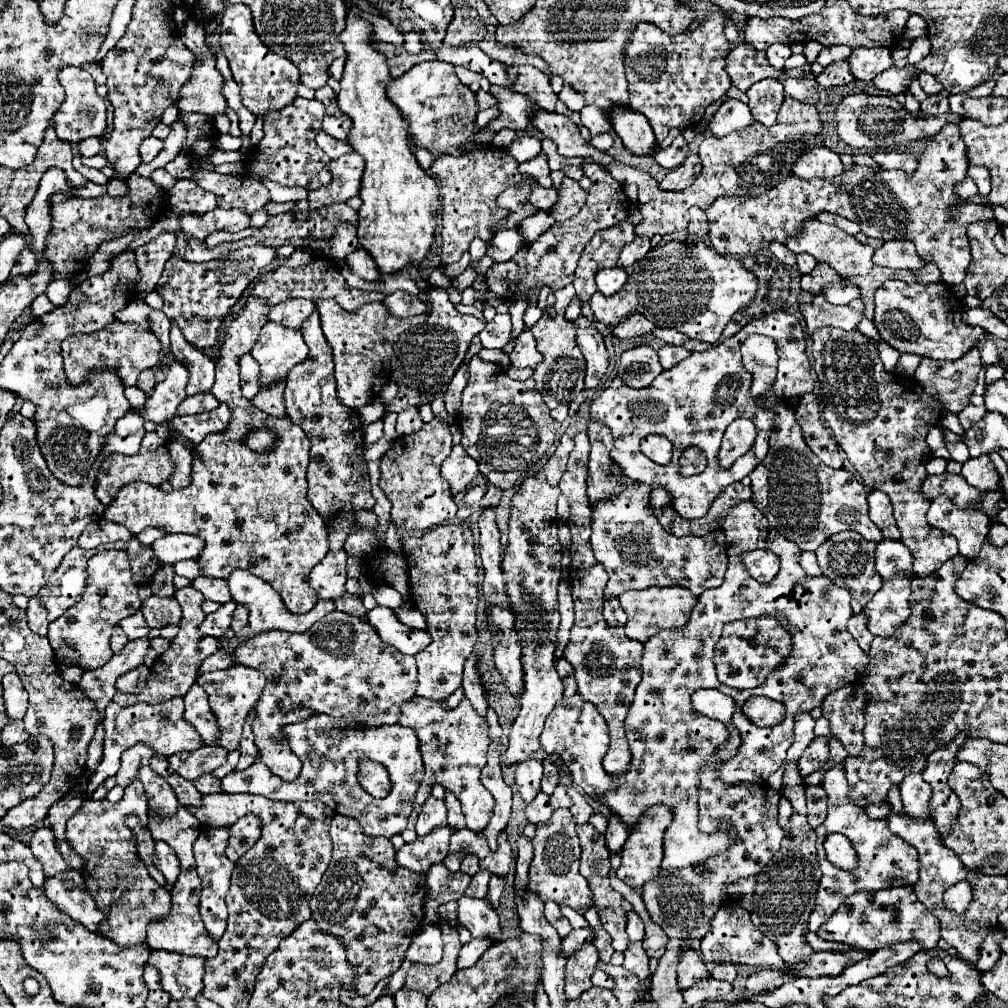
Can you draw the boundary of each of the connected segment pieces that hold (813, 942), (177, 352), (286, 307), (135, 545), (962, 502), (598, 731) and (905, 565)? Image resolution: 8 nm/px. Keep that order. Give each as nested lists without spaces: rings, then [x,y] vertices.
[[[808,931],[806,939],[808,939],[808,943],[810,943],[810,947],[812,947],[814,951],[848,951],[846,945],[842,945],[842,943],[828,943],[828,941],[822,941],[822,939],[820,939],[816,933],[812,933],[812,931]]]
[[[172,322],[170,346],[174,359],[178,359],[178,363],[182,363],[190,373],[190,381],[186,387],[188,395],[208,393],[214,385],[214,361],[206,357],[202,351],[198,351],[196,347],[192,347],[188,341],[184,341],[180,328]]]
[[[288,299],[284,303],[278,303],[270,311],[268,321],[282,323],[284,327],[292,327],[292,329],[302,329],[302,323],[310,317],[310,313],[314,309],[316,309],[316,305],[312,301],[306,301],[306,299]]]
[[[136,537],[130,541],[118,541],[112,545],[106,545],[106,549],[126,549],[132,569],[132,579],[136,585],[146,585],[154,571],[160,567],[158,557],[154,555],[154,549],[150,545],[142,545]]]
[[[928,475],[920,485],[920,493],[926,499],[936,499],[938,495],[948,495],[956,507],[966,509],[982,509],[988,517],[998,513],[998,499],[1004,499],[1002,491],[986,491],[986,495],[978,495],[974,487],[962,479],[962,475]]]
[[[570,699],[568,703],[558,703],[544,723],[540,743],[546,753],[560,753],[562,761],[570,769],[572,781],[586,795],[596,799],[602,797],[608,789],[614,789],[614,783],[608,779],[602,767],[602,759],[608,751],[606,721],[602,719],[602,715],[598,715],[598,709],[592,703],[584,703],[582,699]]]
[[[880,541],[876,545],[876,571],[882,575],[882,589],[870,599],[864,613],[868,615],[868,629],[876,637],[890,637],[898,623],[904,623],[910,615],[908,597],[910,597],[910,583],[914,579],[912,573],[912,555],[900,541]]]

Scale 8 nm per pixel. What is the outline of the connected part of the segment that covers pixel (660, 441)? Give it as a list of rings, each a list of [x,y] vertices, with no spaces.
[[[650,435],[640,442],[641,451],[656,463],[668,463],[672,457],[672,443],[666,437]]]

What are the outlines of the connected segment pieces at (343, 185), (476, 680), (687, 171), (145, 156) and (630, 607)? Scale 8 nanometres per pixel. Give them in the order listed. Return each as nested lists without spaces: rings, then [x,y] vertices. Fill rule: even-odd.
[[[358,153],[344,155],[332,161],[328,167],[334,175],[334,181],[326,187],[320,187],[308,193],[310,209],[320,209],[320,207],[334,205],[334,203],[346,203],[350,197],[358,195],[360,191],[364,159]]]
[[[470,655],[466,665],[464,665],[464,693],[466,697],[470,699],[472,707],[480,713],[480,715],[486,715],[486,709],[488,709],[488,701],[486,701],[486,695],[484,695],[484,687],[480,683],[480,675],[476,671],[476,661],[478,657],[476,655]]]
[[[688,155],[682,165],[678,165],[678,167],[672,169],[672,171],[668,171],[668,175],[660,181],[660,189],[682,191],[682,189],[686,189],[698,175],[700,175],[700,157],[698,157],[698,155]]]
[[[156,137],[144,139],[142,145],[140,145],[140,157],[142,157],[142,163],[150,163],[150,161],[158,155],[160,149],[162,149],[162,141],[160,141],[160,139],[156,139]]]
[[[650,587],[640,591],[626,591],[618,595],[622,609],[628,615],[628,623],[624,625],[626,635],[630,639],[636,639],[640,643],[646,643],[656,631],[660,629],[672,629],[672,627],[684,627],[686,619],[690,615],[690,609],[696,603],[696,597],[686,591],[684,587]]]

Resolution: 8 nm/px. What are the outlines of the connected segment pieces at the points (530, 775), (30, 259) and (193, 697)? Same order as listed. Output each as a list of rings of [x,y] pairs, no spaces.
[[[526,759],[516,765],[516,785],[524,801],[532,801],[540,793],[542,761]]]
[[[24,249],[24,251],[20,253],[18,265],[12,269],[10,277],[14,277],[14,275],[28,275],[28,273],[32,273],[34,269],[36,269],[36,255],[34,255],[30,249]]]
[[[200,685],[190,687],[190,691],[184,695],[186,711],[184,717],[188,723],[196,727],[196,731],[202,735],[206,745],[218,743],[218,723],[214,723],[214,713],[208,707],[206,691],[202,691]]]

